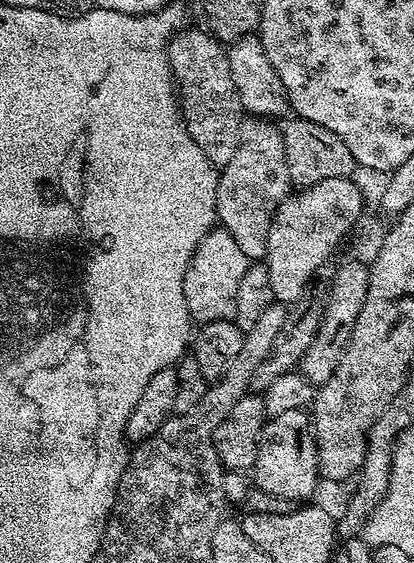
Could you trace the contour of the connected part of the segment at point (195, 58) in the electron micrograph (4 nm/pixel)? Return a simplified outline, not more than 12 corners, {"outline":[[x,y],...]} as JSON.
{"outline":[[173,35],[180,112],[213,166],[234,156],[246,111],[225,47]]}

